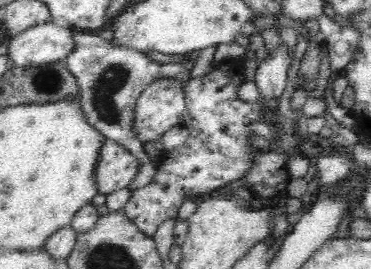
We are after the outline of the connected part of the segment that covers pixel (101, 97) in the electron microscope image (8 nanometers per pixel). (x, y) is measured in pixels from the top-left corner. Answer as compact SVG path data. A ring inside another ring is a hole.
M77 31L73 33L73 40L74 50L66 57L65 62L79 85L81 109L85 111L86 118L96 130L115 144L126 148L141 161L141 170L129 184L129 190L147 186L153 180L157 169L155 163L149 160L149 155L145 153L139 139L135 113L137 100L156 78L173 77L185 83L191 79L189 70L181 64L157 64L146 54L110 44L110 40L101 32Z

